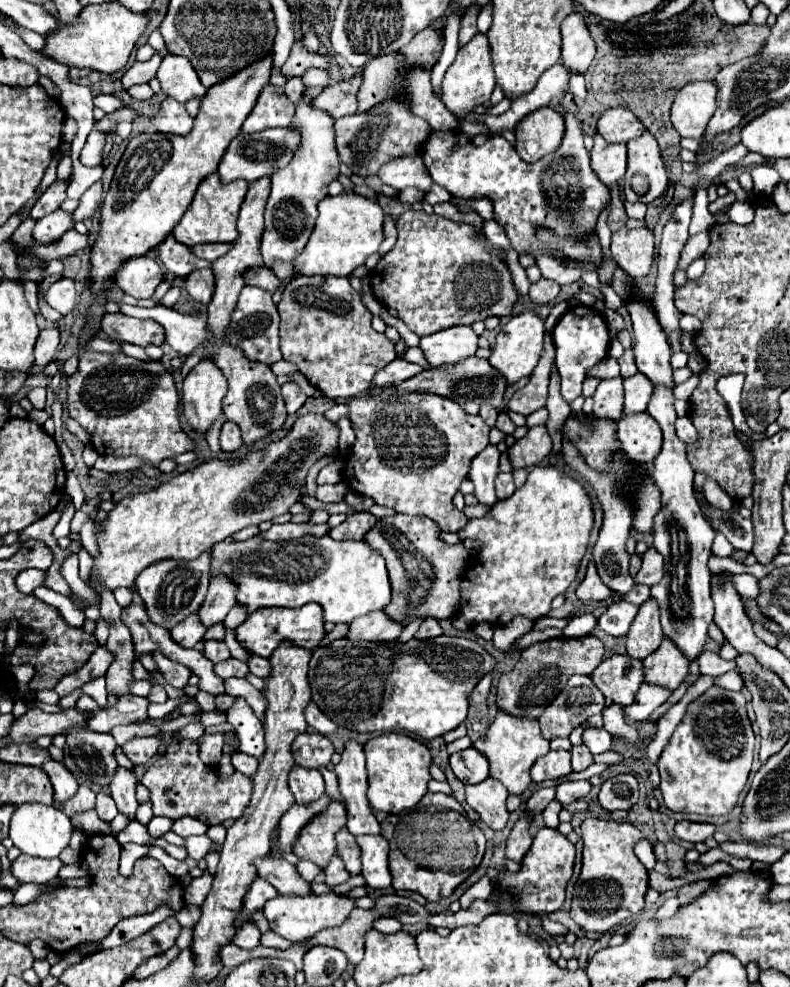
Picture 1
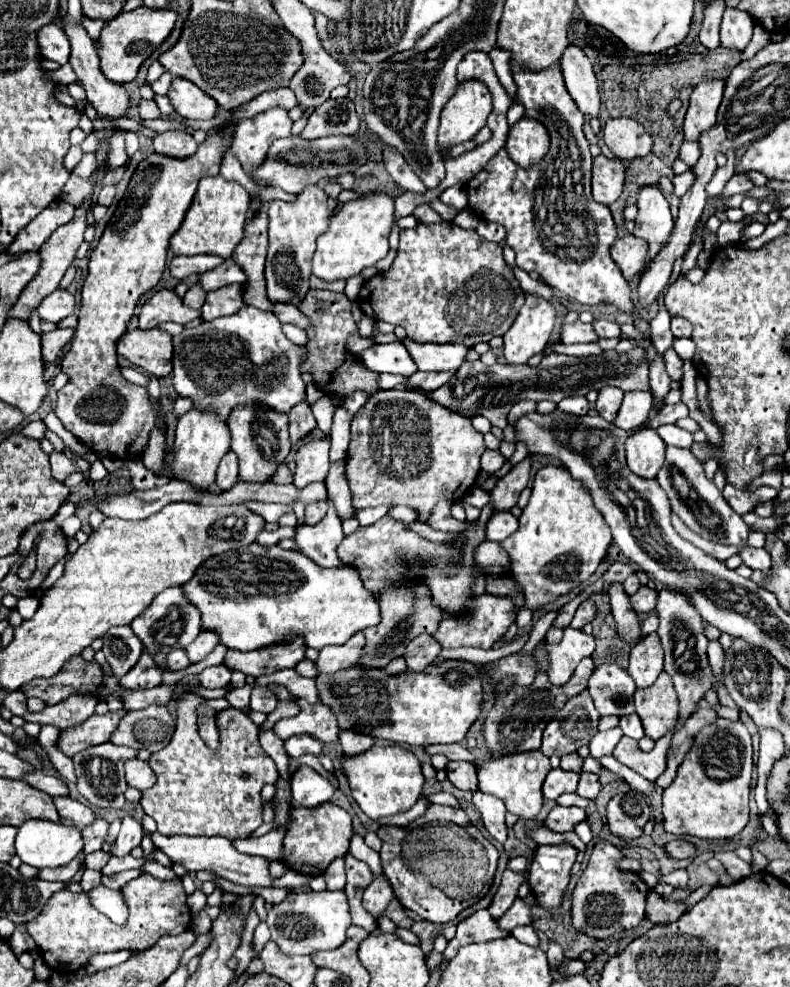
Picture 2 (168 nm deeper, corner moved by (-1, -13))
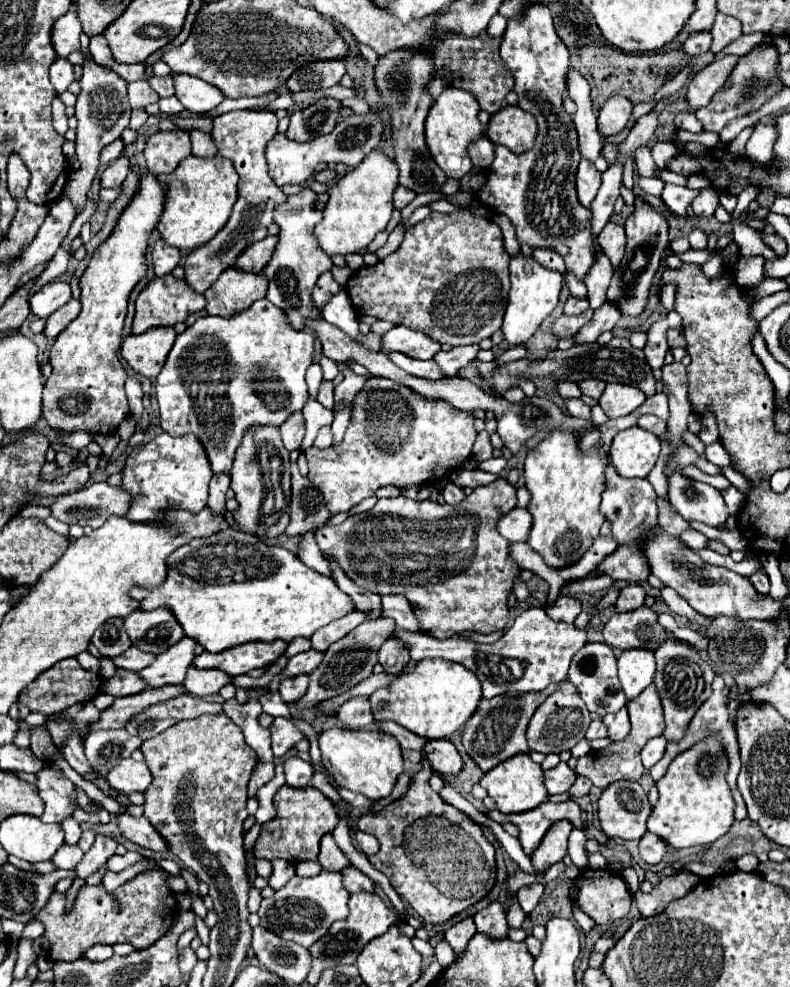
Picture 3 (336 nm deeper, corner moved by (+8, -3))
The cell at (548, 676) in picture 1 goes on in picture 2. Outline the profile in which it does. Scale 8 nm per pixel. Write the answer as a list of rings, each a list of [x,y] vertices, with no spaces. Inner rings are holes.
[[[544,639],[538,643],[538,647],[534,649],[534,661],[538,663],[538,673],[536,679],[530,687],[508,687],[508,691],[504,691],[494,707],[490,709],[486,723],[484,723],[484,737],[488,741],[488,751],[494,755],[506,755],[506,753],[520,753],[520,751],[534,751],[540,749],[542,743],[542,731],[548,725],[550,719],[554,719],[554,715],[564,707],[566,699],[570,699],[572,695],[582,693],[588,687],[588,679],[592,675],[592,671],[596,669],[596,663],[592,657],[582,659],[572,675],[572,679],[558,687],[554,683],[550,683],[546,671],[550,667],[550,659],[544,651]]]

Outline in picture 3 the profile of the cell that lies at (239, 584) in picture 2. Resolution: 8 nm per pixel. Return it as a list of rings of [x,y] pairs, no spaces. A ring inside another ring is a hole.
[[[231,527],[217,531],[209,537],[191,539],[189,543],[185,543],[167,557],[167,579],[159,587],[133,587],[129,595],[139,601],[139,611],[153,611],[157,607],[169,609],[183,627],[185,635],[195,639],[205,651],[209,651],[203,651],[191,661],[195,669],[221,669],[229,677],[243,675],[273,663],[277,657],[283,655],[287,643],[295,637],[309,639],[317,629],[353,611],[353,601],[349,601],[349,595],[341,593],[341,589],[329,577],[323,577],[317,571],[309,569],[297,555],[289,553],[287,549],[265,545],[263,541],[257,541],[257,537],[249,537],[247,533],[241,533]]]

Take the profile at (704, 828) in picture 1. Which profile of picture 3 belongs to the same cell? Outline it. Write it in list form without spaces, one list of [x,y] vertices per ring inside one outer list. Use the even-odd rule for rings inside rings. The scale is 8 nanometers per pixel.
[[[645,833],[639,841],[639,857],[649,863],[649,865],[655,865],[663,859],[665,855],[665,845],[661,845],[661,841],[657,841],[657,837],[653,837],[651,833]]]

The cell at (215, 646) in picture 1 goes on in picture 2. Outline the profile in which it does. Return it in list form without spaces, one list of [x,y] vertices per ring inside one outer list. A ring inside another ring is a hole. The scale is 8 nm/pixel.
[[[216,665],[216,667],[204,669],[198,677],[198,683],[204,685],[204,687],[210,687],[210,689],[226,687],[230,683],[230,675],[232,675],[230,669],[226,669],[224,665]]]

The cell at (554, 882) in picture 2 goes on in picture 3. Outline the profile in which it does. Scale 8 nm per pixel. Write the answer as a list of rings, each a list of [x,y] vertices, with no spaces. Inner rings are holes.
[[[557,821],[549,827],[541,845],[535,849],[531,861],[537,871],[547,871],[551,865],[559,863],[567,855],[567,839],[573,825],[569,821]]]

